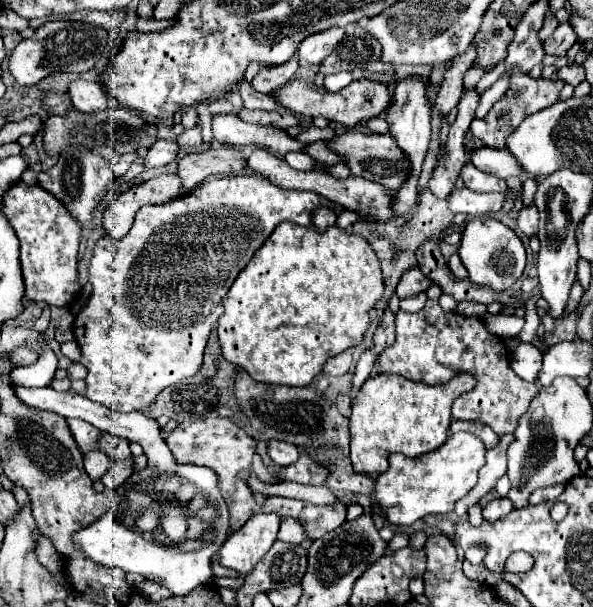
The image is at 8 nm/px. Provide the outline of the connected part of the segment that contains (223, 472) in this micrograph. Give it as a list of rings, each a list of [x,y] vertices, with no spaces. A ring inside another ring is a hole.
[[[227,418],[207,419],[207,421],[191,421],[191,423],[179,423],[177,429],[169,435],[163,435],[169,449],[175,453],[175,459],[179,463],[195,463],[195,465],[207,465],[219,475],[219,485],[223,489],[223,497],[231,511],[231,533],[237,531],[251,515],[265,511],[267,507],[261,507],[255,503],[251,489],[243,479],[239,479],[239,471],[251,467],[253,457],[253,443],[257,441],[247,435],[241,427],[237,427],[233,421]]]

